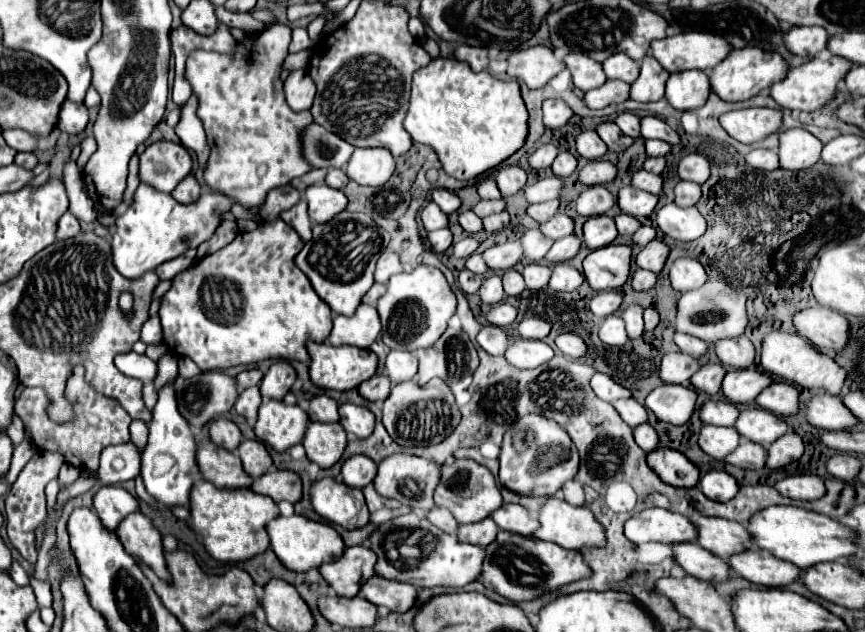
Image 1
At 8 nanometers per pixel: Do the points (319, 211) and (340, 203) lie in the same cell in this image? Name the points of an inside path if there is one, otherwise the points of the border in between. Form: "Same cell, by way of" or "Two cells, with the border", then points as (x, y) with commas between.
Same cell, by way of (330, 208)

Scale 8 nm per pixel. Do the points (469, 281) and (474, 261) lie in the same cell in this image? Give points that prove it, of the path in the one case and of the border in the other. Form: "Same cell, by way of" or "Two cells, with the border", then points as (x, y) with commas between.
Two cells, with the border (463, 266), (466, 269), (473, 271), (474, 273), (483, 274)

